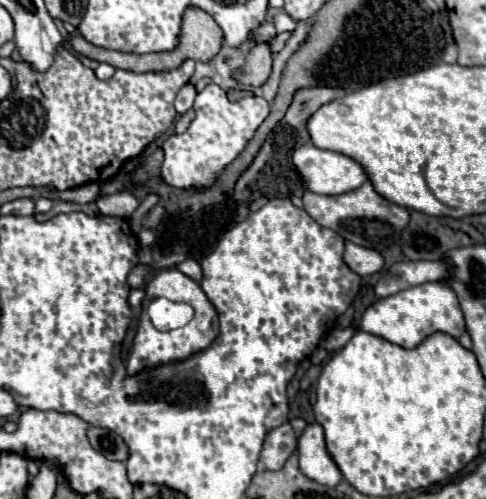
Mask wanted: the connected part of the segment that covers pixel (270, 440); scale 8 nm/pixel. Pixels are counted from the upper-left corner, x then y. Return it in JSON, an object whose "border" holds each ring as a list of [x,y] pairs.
{"border":[[[282,423],[280,427],[268,431],[260,451],[260,463],[270,471],[278,471],[294,449],[296,449],[294,429],[290,427],[290,423]]]}

